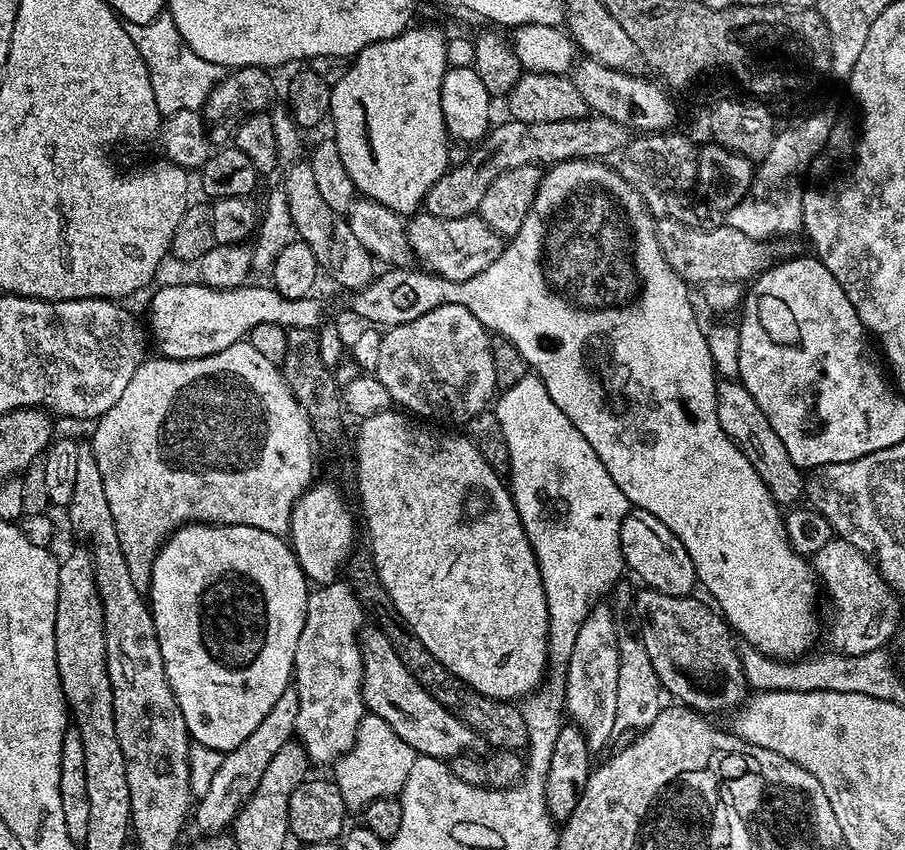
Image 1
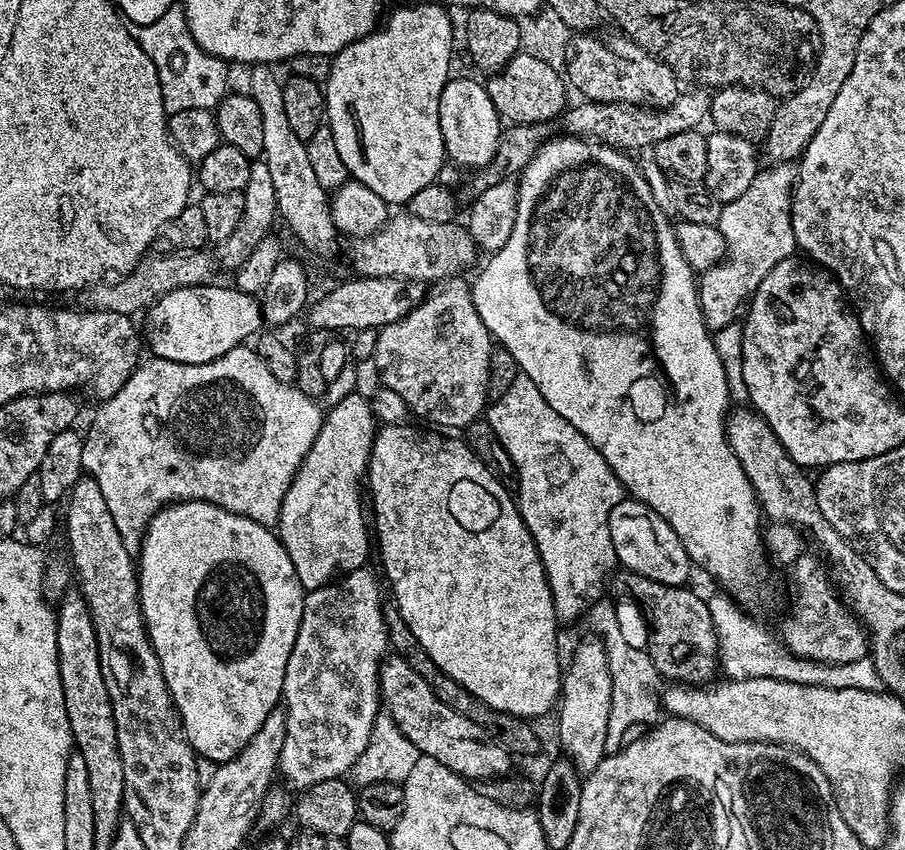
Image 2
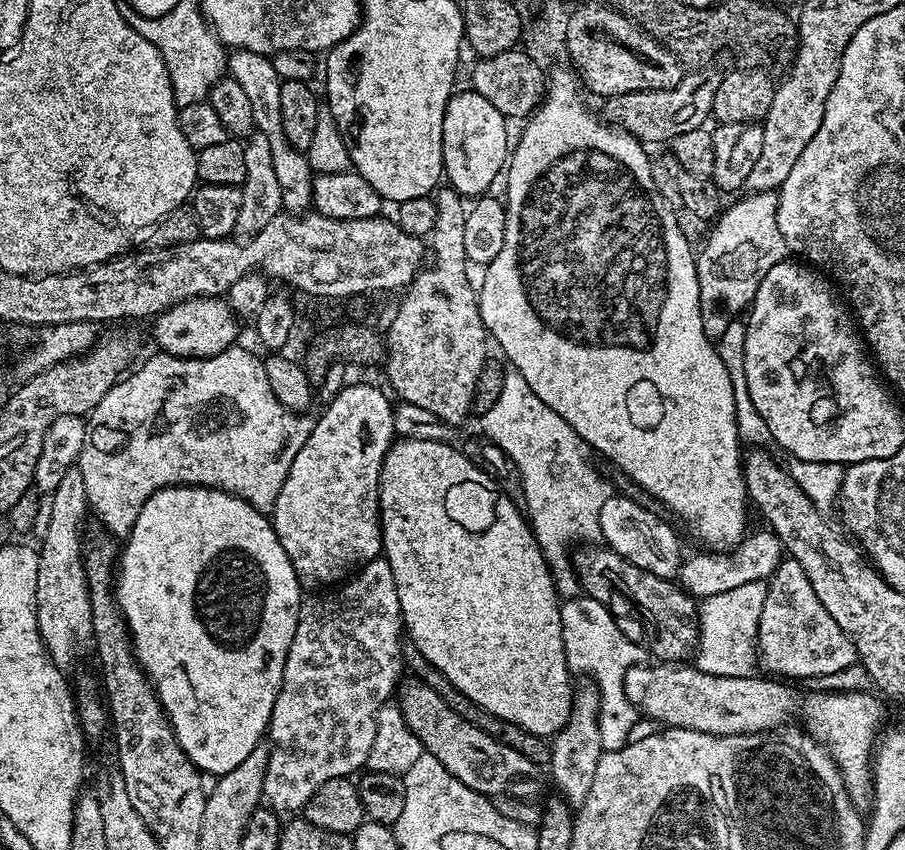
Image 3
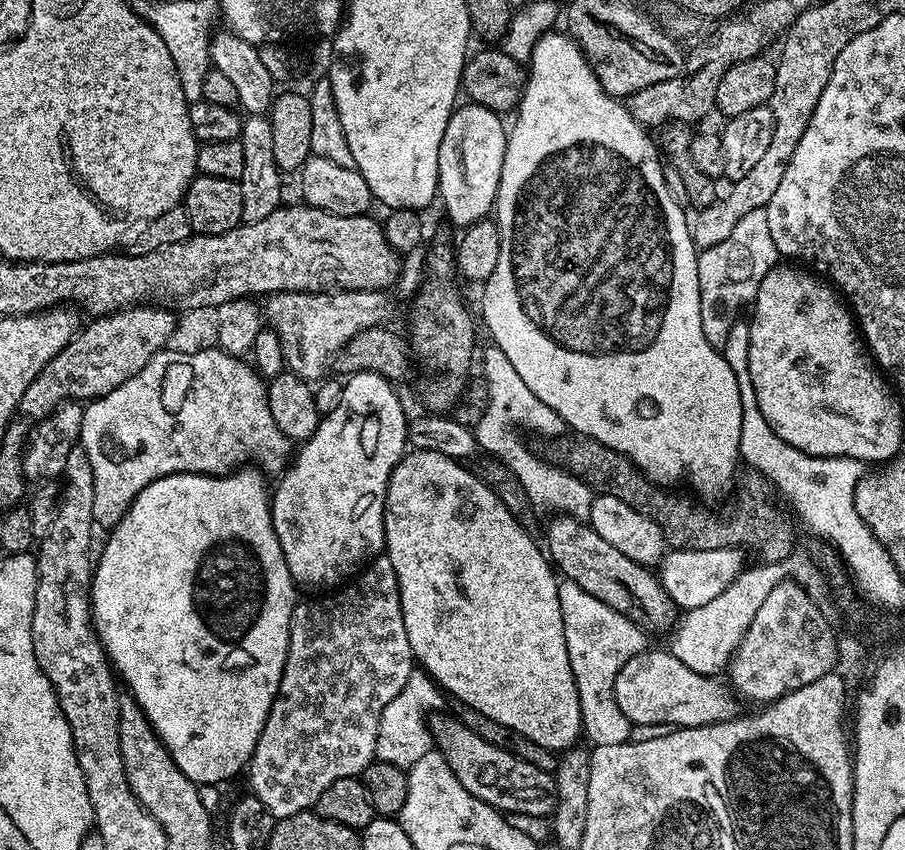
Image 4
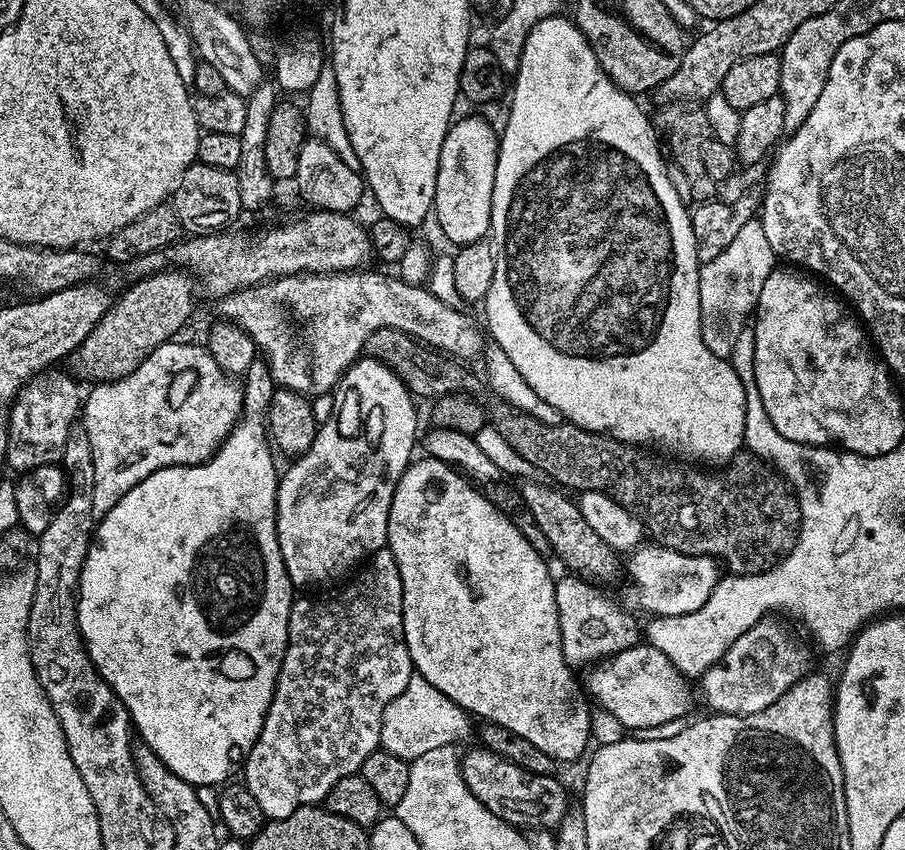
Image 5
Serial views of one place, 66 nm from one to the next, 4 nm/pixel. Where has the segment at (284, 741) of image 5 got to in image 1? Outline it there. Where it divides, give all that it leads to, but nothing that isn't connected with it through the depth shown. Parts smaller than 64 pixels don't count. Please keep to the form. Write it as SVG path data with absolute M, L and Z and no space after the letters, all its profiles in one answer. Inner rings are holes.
M337 582L317 587L309 595L306 606L306 622L302 634L298 634L298 646L294 650L294 687L298 694L298 722L295 739L304 747L313 765L335 765L354 746L358 726L366 714L362 694L362 654L360 653L360 634L365 627L366 609L356 596L351 584Z

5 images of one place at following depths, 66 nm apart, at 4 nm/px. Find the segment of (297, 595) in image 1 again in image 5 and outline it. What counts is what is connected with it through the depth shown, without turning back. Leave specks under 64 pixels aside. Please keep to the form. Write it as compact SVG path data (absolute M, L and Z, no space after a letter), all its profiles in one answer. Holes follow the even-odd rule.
M257 362L250 366L246 374L248 388L243 389L244 410L239 420L232 426L232 433L225 438L220 448L208 460L201 464L183 464L170 466L142 478L109 512L103 513L104 520L95 525L92 544L88 547L86 562L82 566L80 584L76 588L76 621L80 627L80 637L88 651L90 662L96 673L114 690L117 698L123 702L132 721L135 735L178 778L187 784L216 784L220 786L229 779L232 771L239 769L248 759L254 742L266 722L270 710L272 695L276 689L276 679L284 661L284 652L288 648L288 623L294 599L294 589L286 574L282 550L278 546L276 529L276 486L278 483L277 457L273 445L266 435L268 403L278 385L273 380L268 365Z

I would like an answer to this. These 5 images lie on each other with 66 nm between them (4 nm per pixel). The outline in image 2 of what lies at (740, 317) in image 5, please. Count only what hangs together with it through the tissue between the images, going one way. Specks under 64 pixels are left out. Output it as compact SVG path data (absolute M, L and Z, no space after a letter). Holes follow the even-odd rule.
M776 162L765 170L757 171L754 182L746 189L746 194L737 200L729 199L720 209L719 229L726 245L726 255L722 263L708 268L698 276L698 295L700 297L700 317L704 325L712 332L734 323L742 309L751 301L758 290L762 278L778 266L778 262L789 259L796 248L796 239L792 229L792 190L798 179L798 168L792 162Z

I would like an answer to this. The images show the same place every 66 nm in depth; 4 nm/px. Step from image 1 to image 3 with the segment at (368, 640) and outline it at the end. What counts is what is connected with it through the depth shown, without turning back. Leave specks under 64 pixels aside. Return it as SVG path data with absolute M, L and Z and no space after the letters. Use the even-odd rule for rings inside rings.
M415 678L407 680L405 679L398 688L398 703L406 718L406 724L410 726L410 730L414 730L414 734L420 745L424 747L425 753L438 758L438 762L442 766L446 766L446 770L450 774L454 774L454 778L458 782L462 782L464 787L489 798L493 796L513 796L519 800L532 800L543 790L544 780L540 777L541 765L530 762L530 758L518 754L518 750L510 750L510 746L490 738L490 734L478 730L478 726L466 722L466 718L462 718L462 714L450 710L450 706L446 706L444 699L423 680Z

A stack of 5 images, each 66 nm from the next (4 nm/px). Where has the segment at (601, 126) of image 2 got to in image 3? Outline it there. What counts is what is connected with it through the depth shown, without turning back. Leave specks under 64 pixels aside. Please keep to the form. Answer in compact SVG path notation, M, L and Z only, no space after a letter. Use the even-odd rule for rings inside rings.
M712 66L685 71L682 82L678 82L678 86L673 88L651 88L641 92L609 96L603 101L603 119L615 127L623 128L645 146L667 145L678 134L686 134L686 130L703 128L712 116L714 94L718 91L721 77L719 71L715 72L708 67Z

